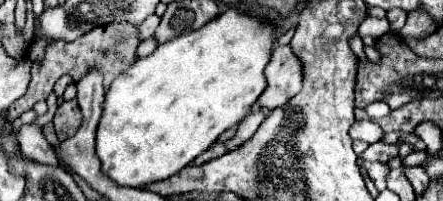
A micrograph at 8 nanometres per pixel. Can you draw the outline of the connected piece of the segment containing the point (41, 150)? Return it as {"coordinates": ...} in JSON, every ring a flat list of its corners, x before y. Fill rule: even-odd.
{"coordinates":[[35,123,23,125,17,131,17,145,19,145,23,157,27,157,29,161,35,161,39,165,59,167,59,159,55,157,53,147,45,141,39,125,35,125]]}

